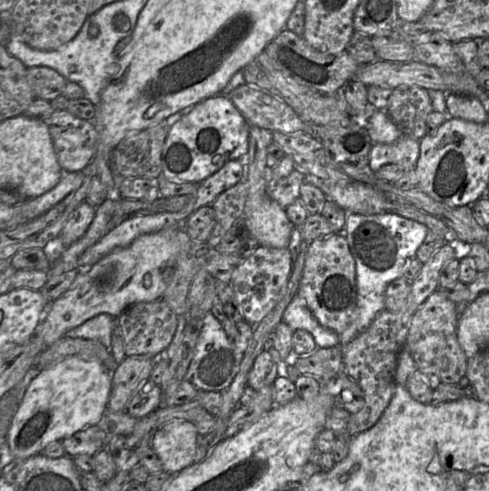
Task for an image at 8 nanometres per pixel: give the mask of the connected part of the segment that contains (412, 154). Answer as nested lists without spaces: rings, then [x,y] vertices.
[[[404,134],[390,144],[374,143],[369,154],[368,167],[377,172],[385,164],[398,164],[406,172],[415,169],[419,153],[419,140]]]

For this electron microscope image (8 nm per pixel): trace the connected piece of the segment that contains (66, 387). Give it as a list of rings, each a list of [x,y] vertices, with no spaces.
[[[76,355],[42,369],[15,406],[7,432],[11,455],[28,458],[41,453],[53,441],[62,441],[85,427],[97,425],[107,409],[112,379],[113,371]]]

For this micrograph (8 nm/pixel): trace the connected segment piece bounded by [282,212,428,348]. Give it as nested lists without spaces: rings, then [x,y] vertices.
[[[391,212],[374,215],[348,213],[343,231],[335,233],[343,233],[356,264],[357,299],[352,321],[340,335],[321,326],[309,310],[305,299],[298,295],[298,291],[286,307],[282,321],[293,331],[307,330],[313,336],[318,348],[338,345],[342,348],[364,332],[385,309],[385,290],[388,284],[402,277],[408,263],[416,256],[416,251],[427,232],[426,225]]]

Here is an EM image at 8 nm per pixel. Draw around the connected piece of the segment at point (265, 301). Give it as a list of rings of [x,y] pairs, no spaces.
[[[259,245],[255,251],[236,265],[231,285],[244,320],[257,325],[284,296],[292,270],[293,255],[288,248]]]

